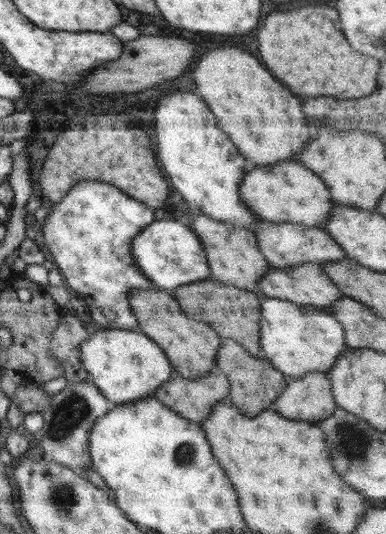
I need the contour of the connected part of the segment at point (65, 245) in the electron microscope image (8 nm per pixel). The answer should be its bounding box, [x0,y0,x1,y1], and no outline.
[42,181,156,329]

